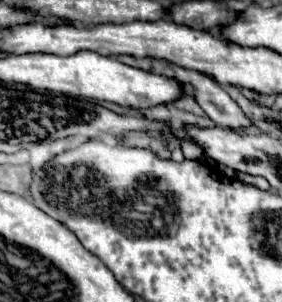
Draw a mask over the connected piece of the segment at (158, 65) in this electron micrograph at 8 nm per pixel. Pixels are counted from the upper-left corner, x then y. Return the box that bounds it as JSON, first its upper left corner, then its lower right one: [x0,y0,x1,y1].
[119,56,249,130]

